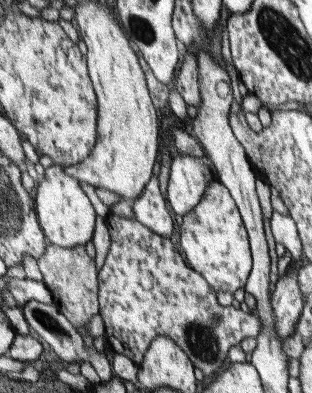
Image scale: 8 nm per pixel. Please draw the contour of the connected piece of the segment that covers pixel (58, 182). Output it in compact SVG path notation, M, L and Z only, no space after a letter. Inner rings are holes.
M49 166L43 170L43 178L33 190L35 200L35 212L39 226L47 238L47 242L59 246L59 248L75 248L89 244L93 224L95 224L95 212L83 194L83 190L77 184L77 178L63 172L63 166Z

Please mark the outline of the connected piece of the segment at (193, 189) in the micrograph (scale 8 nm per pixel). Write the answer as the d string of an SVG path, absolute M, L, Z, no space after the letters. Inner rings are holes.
M187 154L171 156L165 192L171 210L175 214L187 214L193 210L213 178L217 178L217 170L209 158L195 158Z

